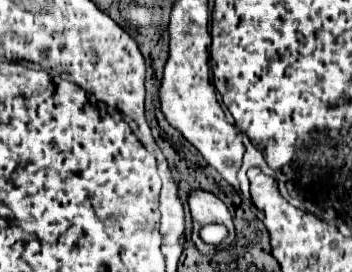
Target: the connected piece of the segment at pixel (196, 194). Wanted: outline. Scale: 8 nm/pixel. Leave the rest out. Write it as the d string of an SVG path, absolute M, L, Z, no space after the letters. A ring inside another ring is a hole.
M194 190L190 192L188 196L188 206L190 206L190 212L192 212L192 222L194 222L194 232L192 232L192 240L198 248L200 254L212 254L216 250L224 250L224 248L230 248L234 244L234 224L232 224L232 216L228 212L228 208L224 206L224 202L220 198L216 198L214 194L210 192L204 192L204 190ZM206 224L224 224L228 228L228 238L222 246L208 246L200 240L198 232L202 226Z

